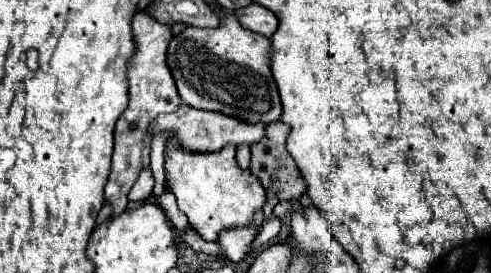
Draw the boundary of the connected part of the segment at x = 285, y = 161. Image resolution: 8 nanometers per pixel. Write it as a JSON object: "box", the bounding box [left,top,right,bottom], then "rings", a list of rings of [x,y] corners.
{"box":[249,121,305,201],"rings":[[[283,121],[271,123],[265,131],[265,137],[255,143],[251,147],[251,167],[249,171],[261,181],[261,185],[273,193],[279,201],[293,201],[293,199],[301,199],[301,195],[305,193],[305,181],[299,173],[299,169],[295,167],[293,157],[287,153],[285,149],[285,139],[289,135],[289,127]]]}

